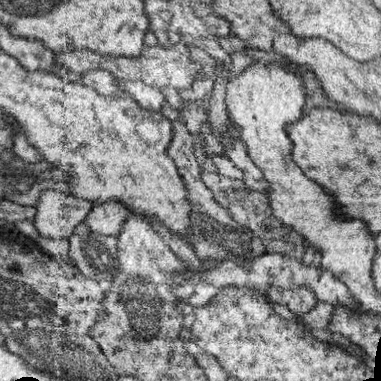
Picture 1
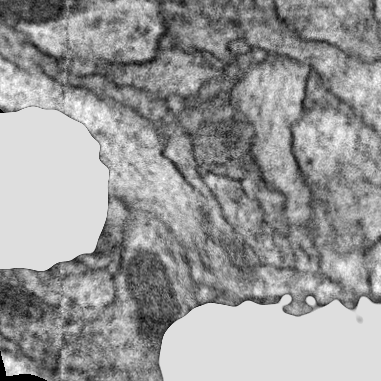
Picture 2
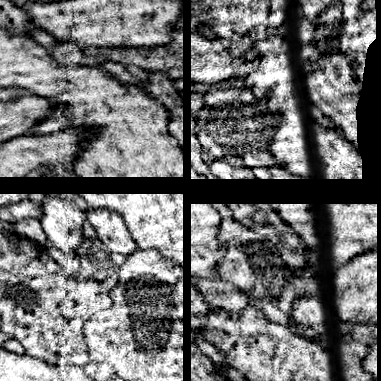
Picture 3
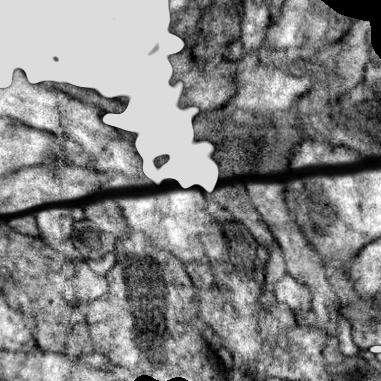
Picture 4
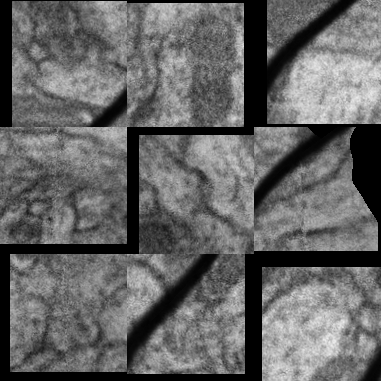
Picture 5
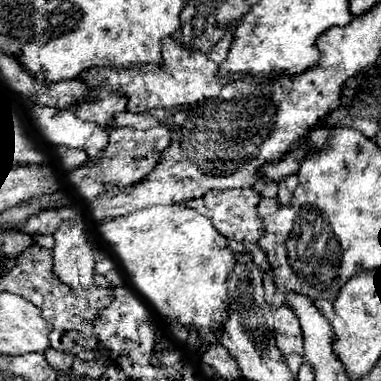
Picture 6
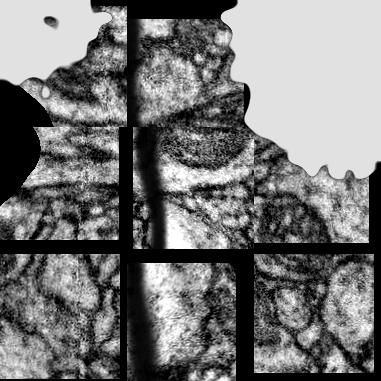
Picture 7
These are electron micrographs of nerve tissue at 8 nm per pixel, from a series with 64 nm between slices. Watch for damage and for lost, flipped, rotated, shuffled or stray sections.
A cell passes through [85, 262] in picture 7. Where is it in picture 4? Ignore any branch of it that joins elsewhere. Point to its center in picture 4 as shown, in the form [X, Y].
[55, 223]

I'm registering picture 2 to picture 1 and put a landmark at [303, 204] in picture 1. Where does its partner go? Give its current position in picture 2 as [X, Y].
[297, 207]

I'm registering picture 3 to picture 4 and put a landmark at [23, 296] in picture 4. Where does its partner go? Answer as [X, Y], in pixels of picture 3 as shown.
[19, 308]

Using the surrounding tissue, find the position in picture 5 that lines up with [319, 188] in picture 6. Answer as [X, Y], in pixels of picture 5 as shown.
[331, 340]

